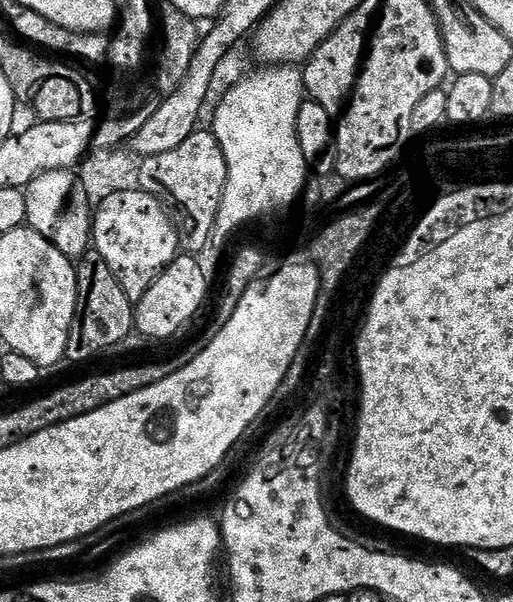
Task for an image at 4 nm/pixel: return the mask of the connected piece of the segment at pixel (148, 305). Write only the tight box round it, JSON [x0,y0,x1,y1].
[134,254,210,340]

